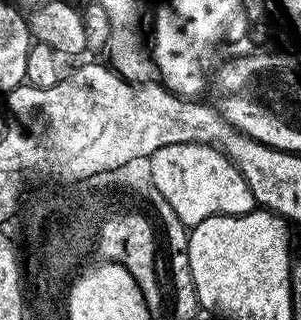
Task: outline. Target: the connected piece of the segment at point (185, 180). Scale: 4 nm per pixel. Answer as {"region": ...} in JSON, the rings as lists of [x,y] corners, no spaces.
{"region":[[[215,145],[162,147],[152,156],[150,165],[152,165],[152,174],[150,174],[152,185],[158,187],[158,191],[162,191],[166,203],[170,203],[170,207],[174,207],[174,215],[178,215],[178,219],[185,227],[202,223],[204,217],[233,217],[251,213],[256,205],[254,195],[250,195],[248,181],[238,171],[238,167],[234,167],[232,160],[222,151],[218,151]]]}

